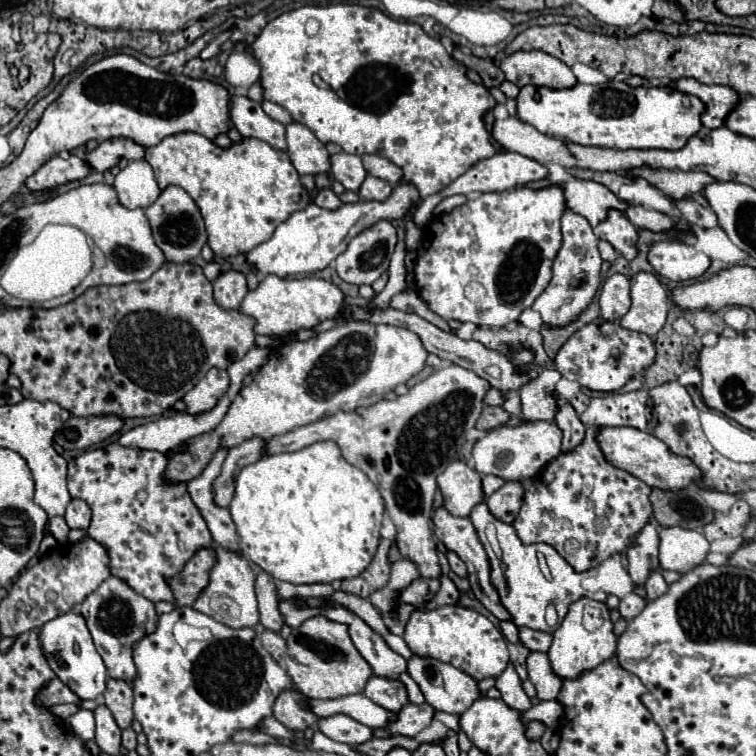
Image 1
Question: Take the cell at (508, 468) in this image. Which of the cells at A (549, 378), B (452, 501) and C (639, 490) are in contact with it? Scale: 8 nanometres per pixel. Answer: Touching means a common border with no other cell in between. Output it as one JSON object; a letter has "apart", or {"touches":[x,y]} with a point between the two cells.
{"A":{"touches":[539,420]},"B":{"touches":[476,471]},"C":{"touches":[532,477]}}

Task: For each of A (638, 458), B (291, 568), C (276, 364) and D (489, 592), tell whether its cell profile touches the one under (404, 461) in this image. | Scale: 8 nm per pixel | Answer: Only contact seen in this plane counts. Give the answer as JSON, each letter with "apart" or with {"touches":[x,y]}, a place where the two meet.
{"A":"apart","B":{"touches":[344,459]},"C":{"touches":[325,417]},"D":{"touches":[431,527]}}

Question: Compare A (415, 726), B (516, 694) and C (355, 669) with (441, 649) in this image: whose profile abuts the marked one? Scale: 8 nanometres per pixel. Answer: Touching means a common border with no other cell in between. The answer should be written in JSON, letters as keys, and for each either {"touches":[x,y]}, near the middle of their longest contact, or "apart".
{"A":"apart","B":{"touches":[503,669]},"C":"apart"}

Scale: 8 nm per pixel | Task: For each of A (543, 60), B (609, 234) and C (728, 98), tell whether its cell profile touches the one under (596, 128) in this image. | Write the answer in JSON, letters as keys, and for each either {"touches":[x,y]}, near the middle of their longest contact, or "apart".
{"A":{"touches":[548,87]},"B":"apart","C":{"touches":[696,97]}}

